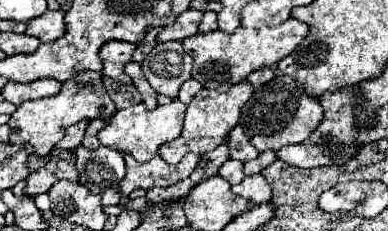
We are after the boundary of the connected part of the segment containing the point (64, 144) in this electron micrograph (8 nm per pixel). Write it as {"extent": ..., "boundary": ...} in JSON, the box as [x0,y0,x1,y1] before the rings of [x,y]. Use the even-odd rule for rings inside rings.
{"extent":[57,121,89,149],"boundary":[[[79,121],[71,127],[65,129],[65,137],[57,143],[57,149],[73,149],[73,147],[79,147],[81,141],[83,141],[83,133],[85,133],[85,127],[87,127],[89,121]]]}

